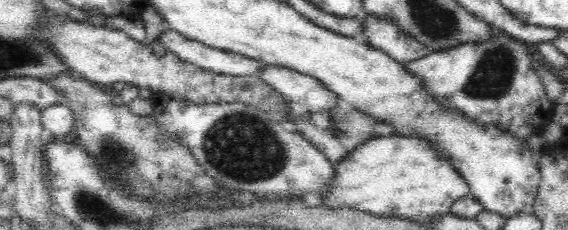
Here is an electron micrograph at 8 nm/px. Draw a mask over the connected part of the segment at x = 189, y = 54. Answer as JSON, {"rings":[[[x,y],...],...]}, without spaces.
{"rings":[[[165,30],[156,38],[166,51],[174,53],[184,62],[216,74],[245,77],[259,74],[263,64],[241,54],[218,50],[201,42],[190,40],[174,30]]]}

